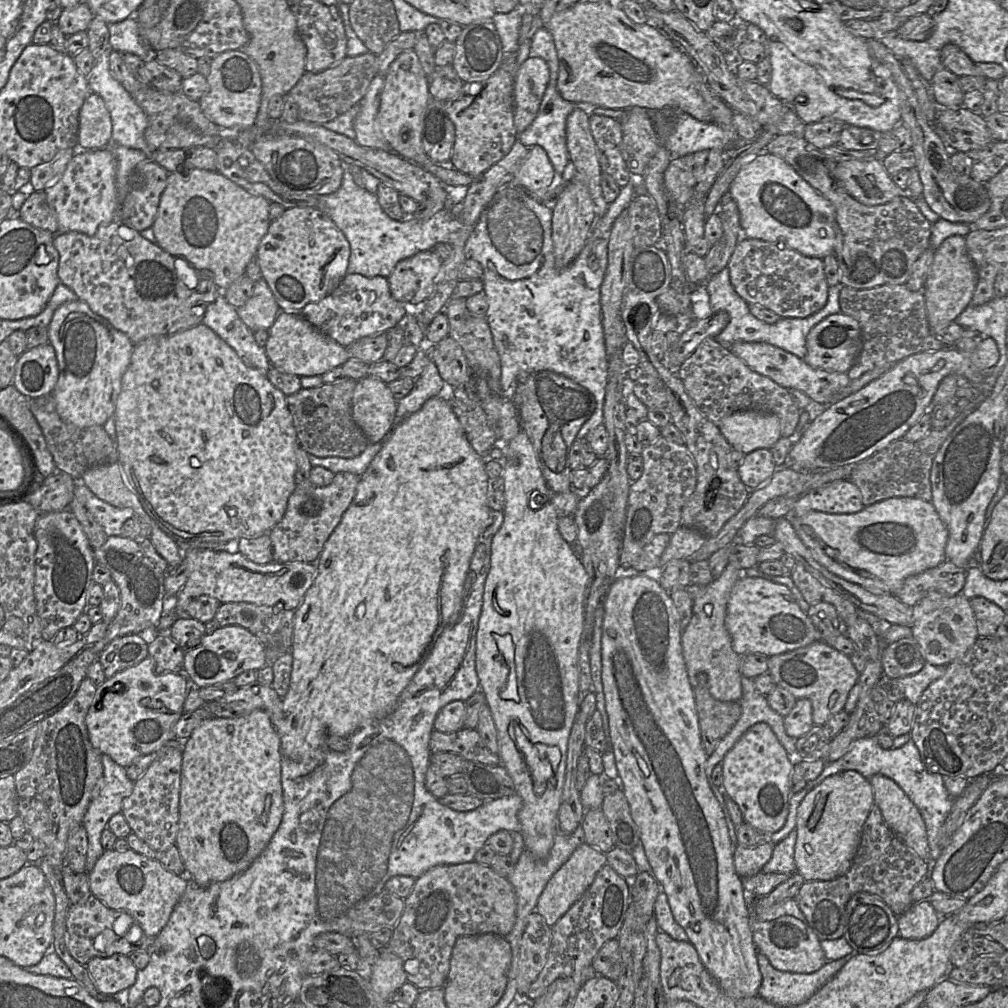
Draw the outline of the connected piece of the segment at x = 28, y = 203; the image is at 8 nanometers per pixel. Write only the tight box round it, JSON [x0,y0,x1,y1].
[19,191,59,233]

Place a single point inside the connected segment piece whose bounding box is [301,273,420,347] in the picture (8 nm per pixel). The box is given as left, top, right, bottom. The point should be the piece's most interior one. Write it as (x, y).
(359, 306)

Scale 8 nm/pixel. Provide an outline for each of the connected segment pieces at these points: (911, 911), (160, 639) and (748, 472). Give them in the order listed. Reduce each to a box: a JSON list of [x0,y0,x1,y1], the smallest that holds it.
[[898,901,941,940],[141,631,185,674],[737,448,777,490]]

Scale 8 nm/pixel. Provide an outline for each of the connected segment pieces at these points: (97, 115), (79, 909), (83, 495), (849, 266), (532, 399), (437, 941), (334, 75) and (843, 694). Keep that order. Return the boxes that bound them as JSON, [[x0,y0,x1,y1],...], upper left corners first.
[[78,92,112,150],[66,895,155,965],[75,482,134,537],[766,135,931,289],[512,370,596,493],[379,861,517,991],[286,52,377,125],[768,641,860,726]]

